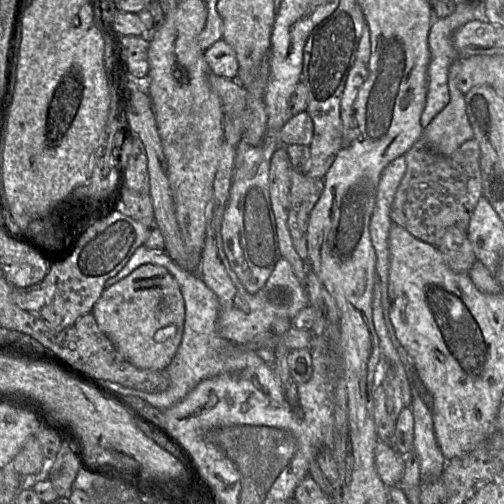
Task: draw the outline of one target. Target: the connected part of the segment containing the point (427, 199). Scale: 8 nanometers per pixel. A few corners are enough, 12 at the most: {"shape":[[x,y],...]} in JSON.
{"shape":[[472,138],[450,156],[419,140],[390,209],[436,246],[467,232],[483,195]]}

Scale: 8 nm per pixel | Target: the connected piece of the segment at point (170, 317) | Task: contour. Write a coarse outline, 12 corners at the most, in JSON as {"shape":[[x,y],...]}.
{"shape":[[144,264],[92,314],[123,357],[164,370],[185,325],[176,279]]}

